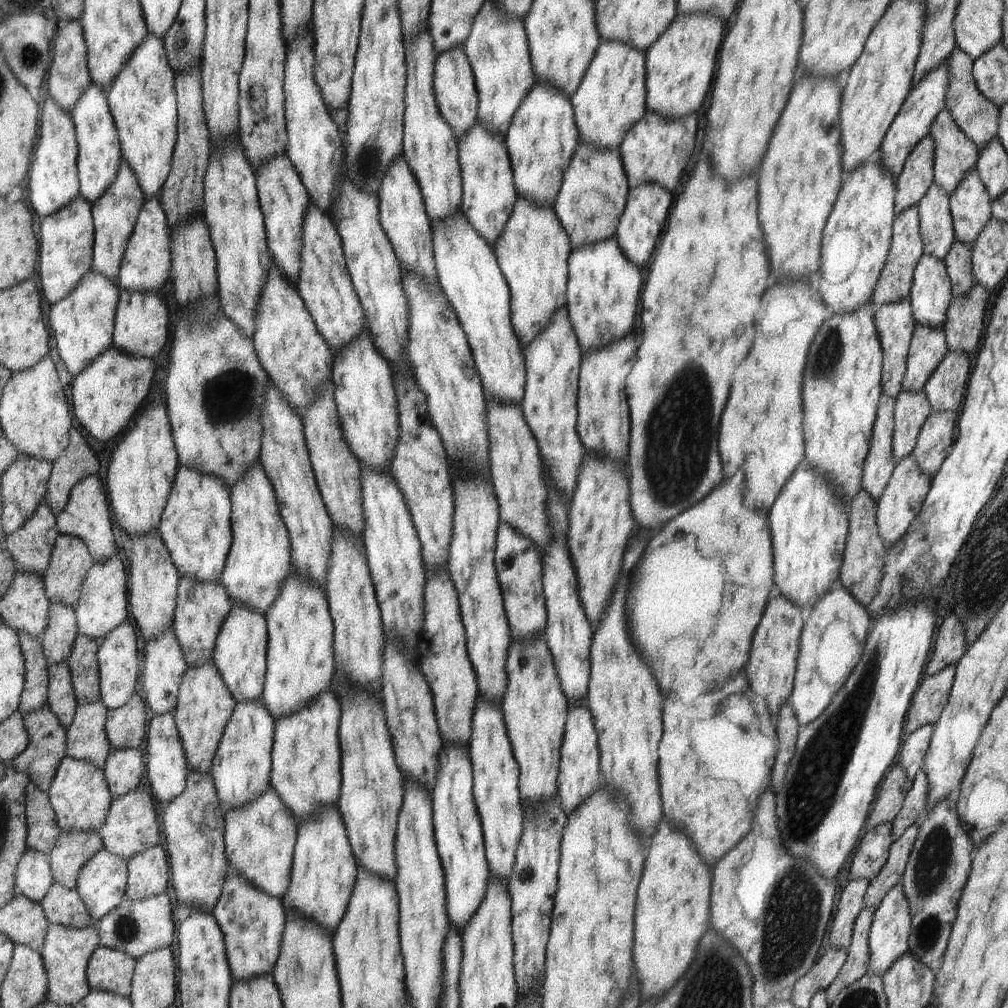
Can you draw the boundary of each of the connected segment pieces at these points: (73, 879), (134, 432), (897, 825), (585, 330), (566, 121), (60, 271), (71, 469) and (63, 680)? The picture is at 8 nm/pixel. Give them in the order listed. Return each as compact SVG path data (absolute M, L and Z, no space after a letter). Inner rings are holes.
M97 831L62 833L56 849L50 854L55 882L70 889L77 889L81 869L92 856L103 849L104 842Z
M158 398L139 414L127 434L113 446L107 492L110 494L111 506L119 528L131 538L160 528L180 468L178 449L173 436L166 400Z
M919 769L918 773L911 781L911 786L903 799L903 804L899 812L890 824L890 835L894 841L899 838L903 831L913 824L918 824L925 814L926 804L926 776L923 769Z
M616 236L613 239L604 239L601 242L592 243L580 249L573 249L568 262L570 270L570 281L567 289L568 307L570 321L573 323L575 334L578 336L582 354L587 355L590 351L596 351L603 347L608 347L614 342L631 335L637 308L639 308L639 298L643 290L643 276L637 264L632 263L622 251L617 242Z
M536 82L515 113L506 136L518 194L540 207L554 208L564 174L580 145L580 132L570 96L564 95L553 84Z
M81 195L54 215L41 218L38 278L51 306L69 297L92 271L95 231L93 206Z
M73 427L70 445L62 457L54 462L45 502L59 516L66 509L74 486L91 475L99 474L99 468L99 460L85 436Z
M68 661L50 665L50 690L48 702L51 710L59 717L62 725L68 728L74 723L78 710L78 700Z

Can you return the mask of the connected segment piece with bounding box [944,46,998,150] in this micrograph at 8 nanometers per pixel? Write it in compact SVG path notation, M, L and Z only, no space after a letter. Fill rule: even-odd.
M955 46L945 62L948 66L948 79L944 96L944 107L949 111L958 129L979 150L981 145L985 145L987 141L996 136L998 108L977 90L972 77L972 60L967 54Z

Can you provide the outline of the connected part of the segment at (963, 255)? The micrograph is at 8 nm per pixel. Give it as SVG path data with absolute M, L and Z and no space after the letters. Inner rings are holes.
M954 240L942 263L950 280L952 296L966 293L975 281L972 276L969 246L964 245L961 241Z

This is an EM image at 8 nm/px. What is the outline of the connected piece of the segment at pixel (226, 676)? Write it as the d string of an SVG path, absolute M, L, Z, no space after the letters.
M242 603L233 604L232 611L219 633L213 661L238 704L261 701L268 667L269 634L266 617L253 607L245 607Z

